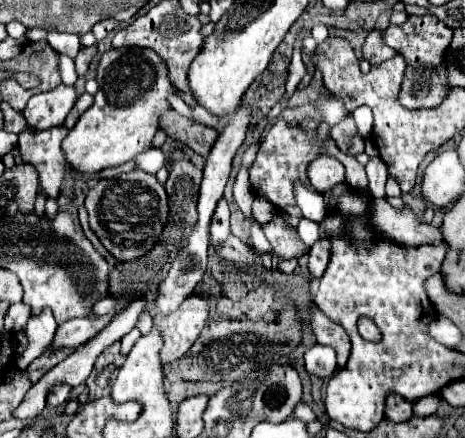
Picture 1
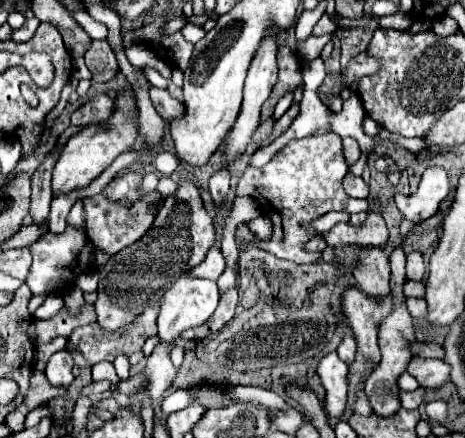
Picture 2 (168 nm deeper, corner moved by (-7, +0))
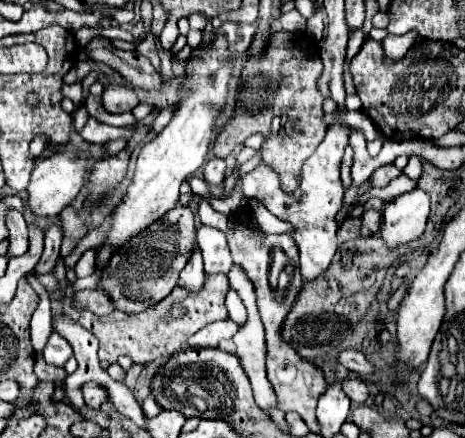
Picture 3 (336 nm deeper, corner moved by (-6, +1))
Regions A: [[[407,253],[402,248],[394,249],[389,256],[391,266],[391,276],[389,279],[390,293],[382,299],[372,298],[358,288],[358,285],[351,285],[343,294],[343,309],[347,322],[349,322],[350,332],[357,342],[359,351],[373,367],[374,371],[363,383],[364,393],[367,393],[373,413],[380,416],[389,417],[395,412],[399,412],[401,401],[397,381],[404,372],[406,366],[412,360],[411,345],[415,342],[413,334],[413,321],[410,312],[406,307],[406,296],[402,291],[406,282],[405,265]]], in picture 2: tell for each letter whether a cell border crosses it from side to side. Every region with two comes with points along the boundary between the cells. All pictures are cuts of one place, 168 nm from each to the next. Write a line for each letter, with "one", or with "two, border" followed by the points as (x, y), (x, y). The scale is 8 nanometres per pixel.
A: two, border (391, 295), (393, 298), (393, 309), (378, 325), (377, 343), (380, 361), (373, 367)

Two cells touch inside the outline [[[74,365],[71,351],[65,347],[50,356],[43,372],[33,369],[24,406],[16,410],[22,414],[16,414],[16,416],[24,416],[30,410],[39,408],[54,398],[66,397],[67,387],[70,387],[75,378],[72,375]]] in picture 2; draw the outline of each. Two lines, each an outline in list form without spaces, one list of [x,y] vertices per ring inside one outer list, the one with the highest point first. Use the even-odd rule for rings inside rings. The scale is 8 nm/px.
[[[65,347],[50,356],[43,371],[53,387],[70,387],[75,378],[72,375],[74,365],[71,351]]]
[[[33,369],[28,393],[24,399],[24,406],[20,406],[16,410],[16,412],[22,412],[22,414],[16,414],[16,416],[24,416],[30,410],[39,408],[39,406],[47,404],[54,398],[66,397],[66,392],[68,392],[67,387],[53,387],[46,378],[44,371],[39,372]]]

